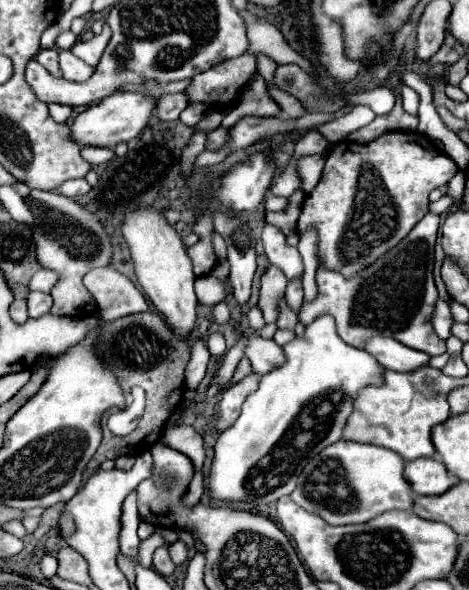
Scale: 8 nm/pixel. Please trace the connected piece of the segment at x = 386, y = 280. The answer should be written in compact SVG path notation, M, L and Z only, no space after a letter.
M427 212L425 218L409 232L409 236L399 242L399 246L391 248L391 252L387 252L373 266L365 268L363 272L359 272L357 276L353 276L351 280L345 280L337 272L319 268L317 270L317 288L319 288L319 294L317 294L317 298L313 302L305 302L301 306L301 312L299 312L301 324L307 326L317 316L331 314L335 318L337 334L349 346L363 348L363 344L369 338L373 338L373 336L391 336L395 340L401 340L401 344L405 344L405 346L409 346L413 350L427 352L431 356L443 354L445 352L445 340L441 340L435 334L433 324L431 324L431 316L433 316L435 302L437 302L437 288L435 288L435 282L433 282L433 248L435 248L435 240L437 240L437 228L439 228L439 214Z

